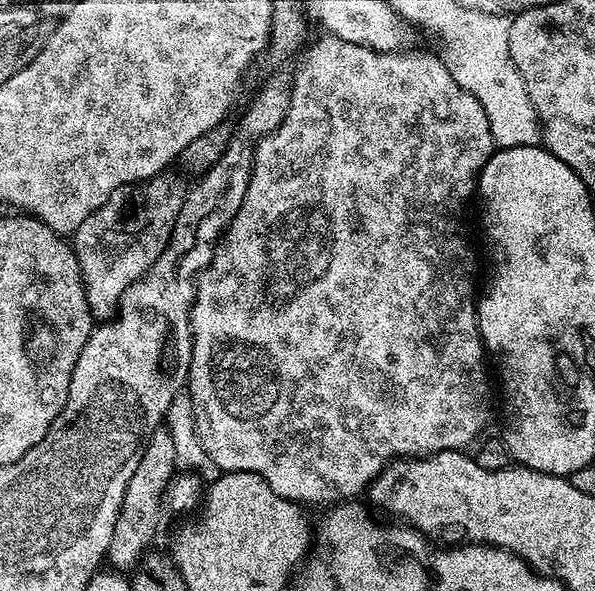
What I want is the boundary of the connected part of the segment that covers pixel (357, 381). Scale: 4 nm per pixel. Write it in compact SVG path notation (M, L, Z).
M320 35L320 38L310 45L307 46L308 54L305 55L300 70L292 73L290 107L285 118L273 133L268 133L255 142L252 150L252 174L246 187L245 198L242 199L242 207L238 207L238 215L234 215L234 219L224 230L211 263L200 270L196 279L196 297L193 299L192 312L189 315L189 327L192 328L192 358L189 363L186 390L192 397L193 423L196 424L195 440L204 449L205 458L217 465L217 470L226 473L234 471L253 473L266 479L271 489L287 501L303 503L305 506L331 507L341 499L359 498L391 461L426 457L451 449L467 450L469 448L467 445L488 425L488 369L484 366L486 350L483 341L480 340L480 328L476 325L477 298L474 293L472 297L472 249L468 246L463 231L460 230L460 212L463 211L468 196L476 193L476 178L479 177L484 164L491 159L494 146L490 135L490 123L486 119L486 111L482 111L482 103L478 103L478 99L470 95L470 91L454 83L454 75L450 75L447 67L440 62L439 56L430 57L424 53L416 53L417 51L383 53L358 43L348 43L346 39L331 35Z

